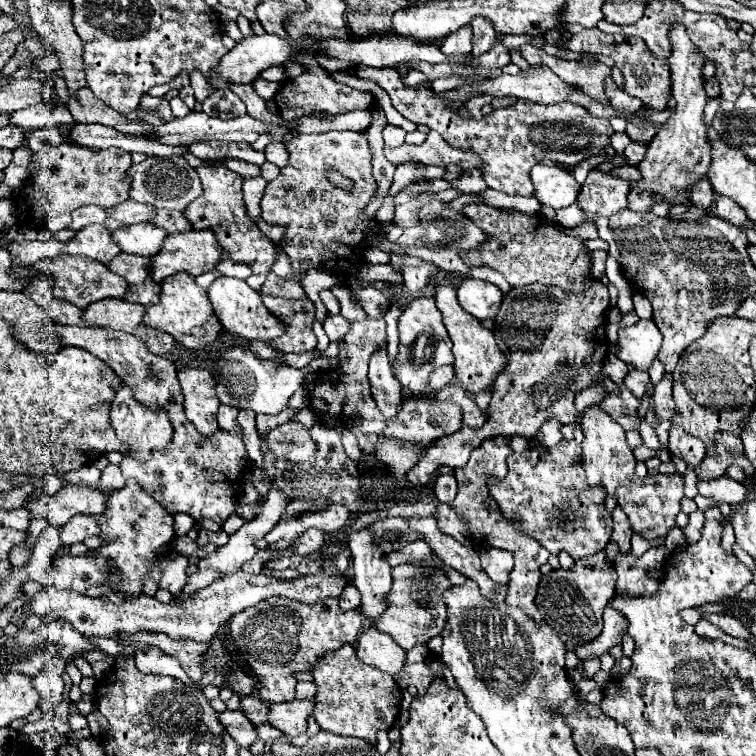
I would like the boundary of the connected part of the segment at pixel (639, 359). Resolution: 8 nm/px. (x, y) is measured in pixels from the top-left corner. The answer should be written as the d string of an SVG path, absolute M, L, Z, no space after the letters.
M640 320L634 326L618 330L618 358L632 362L638 370L646 370L660 350L662 336L652 320Z

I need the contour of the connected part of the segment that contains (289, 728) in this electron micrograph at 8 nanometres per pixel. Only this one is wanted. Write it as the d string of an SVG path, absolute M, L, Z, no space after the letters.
M290 700L284 704L272 704L268 722L280 728L288 736L304 734L308 728L308 718L312 716L312 708L316 706L312 700Z

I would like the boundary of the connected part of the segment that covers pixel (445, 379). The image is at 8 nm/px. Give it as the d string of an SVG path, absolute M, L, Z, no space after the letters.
M440 366L430 374L430 390L440 390L454 380L454 368L452 366Z

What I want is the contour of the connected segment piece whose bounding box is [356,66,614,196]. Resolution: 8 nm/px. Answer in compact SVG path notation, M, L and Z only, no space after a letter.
M356 68L360 78L370 78L382 86L392 106L408 120L416 124L426 124L430 130L436 130L448 144L456 148L468 148L476 152L486 163L482 176L486 184L494 190L518 196L532 196L528 172L536 162L554 160L564 164L578 164L592 154L600 154L606 144L610 144L612 126L606 118L592 116L586 108L580 108L572 102L560 104L536 104L532 100L518 100L508 108L494 108L487 117L479 121L464 120L460 116L458 102L446 102L428 86L406 86L400 74L392 68Z

